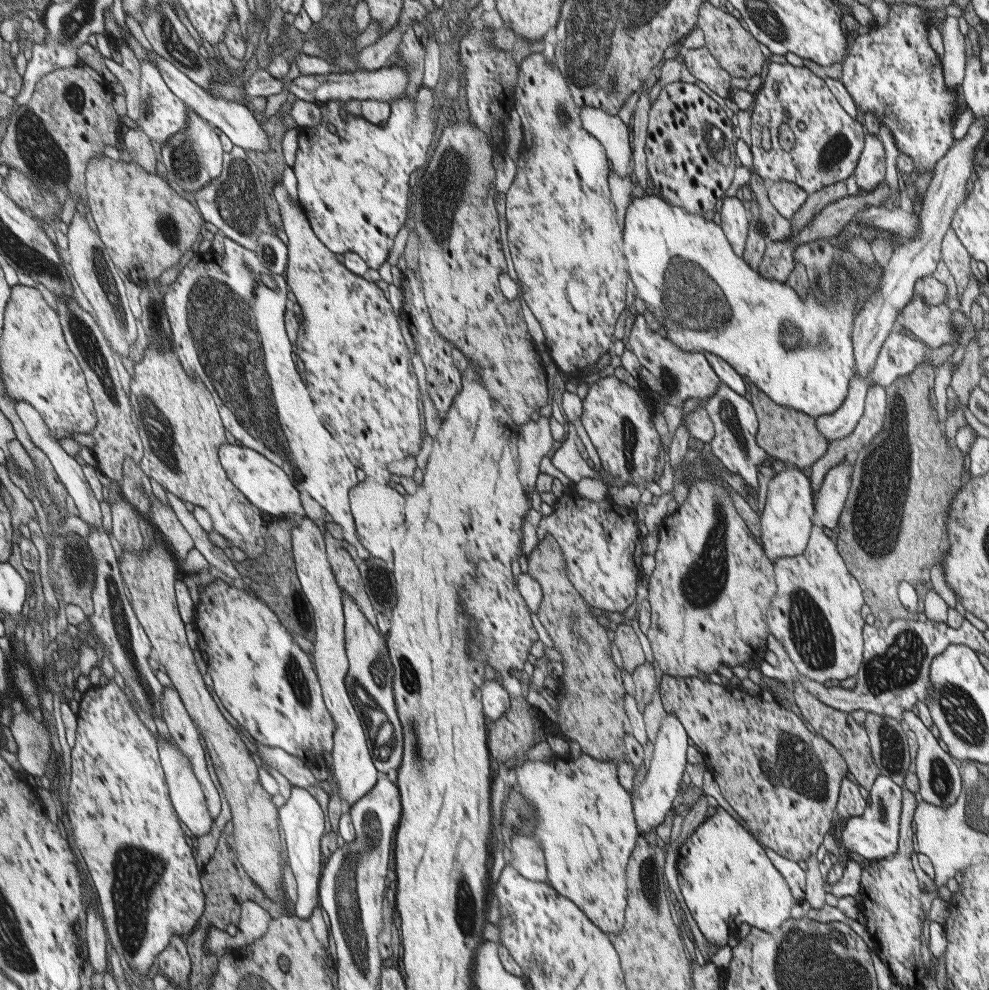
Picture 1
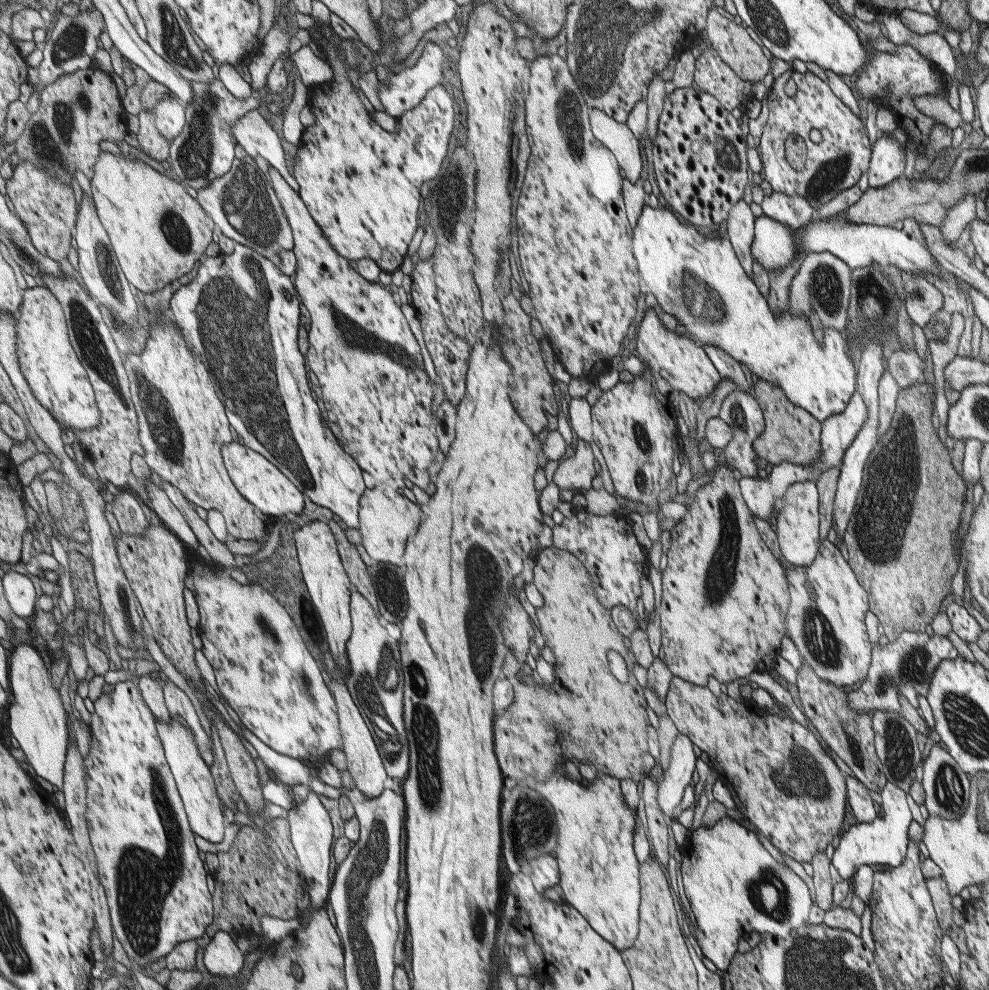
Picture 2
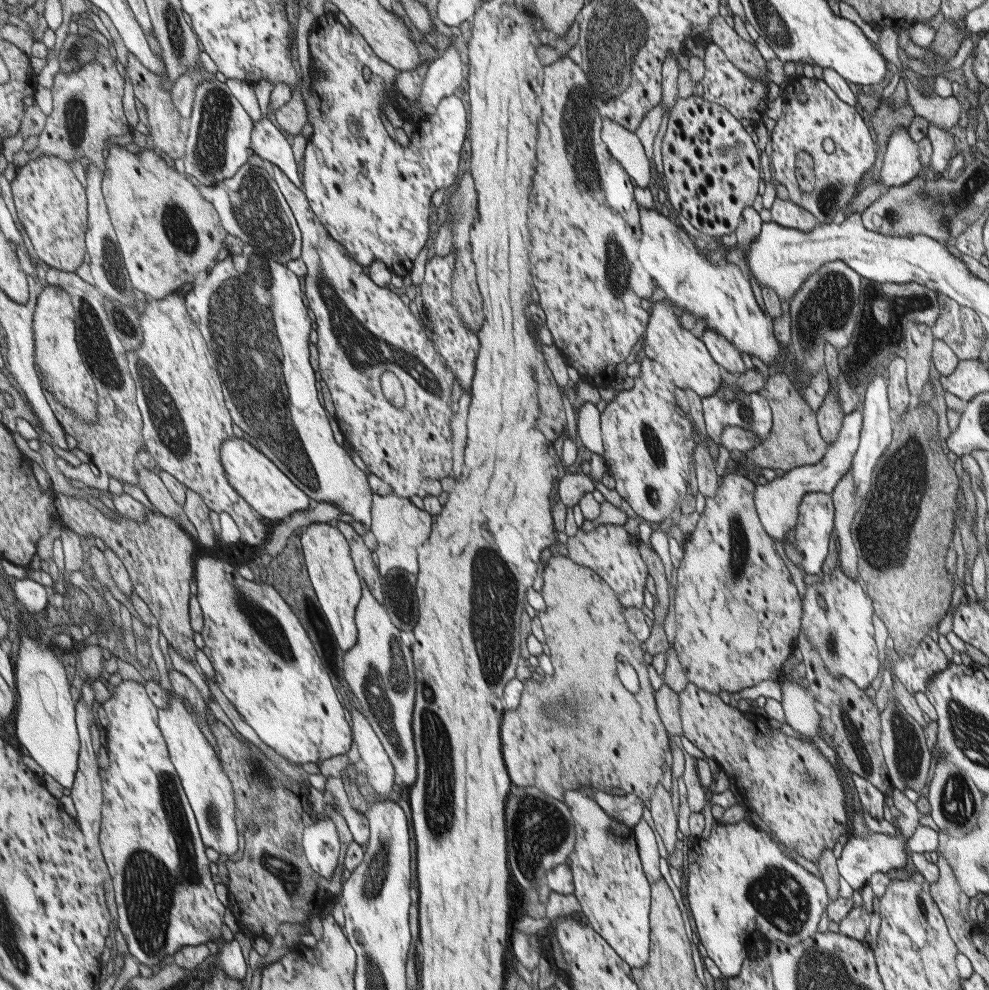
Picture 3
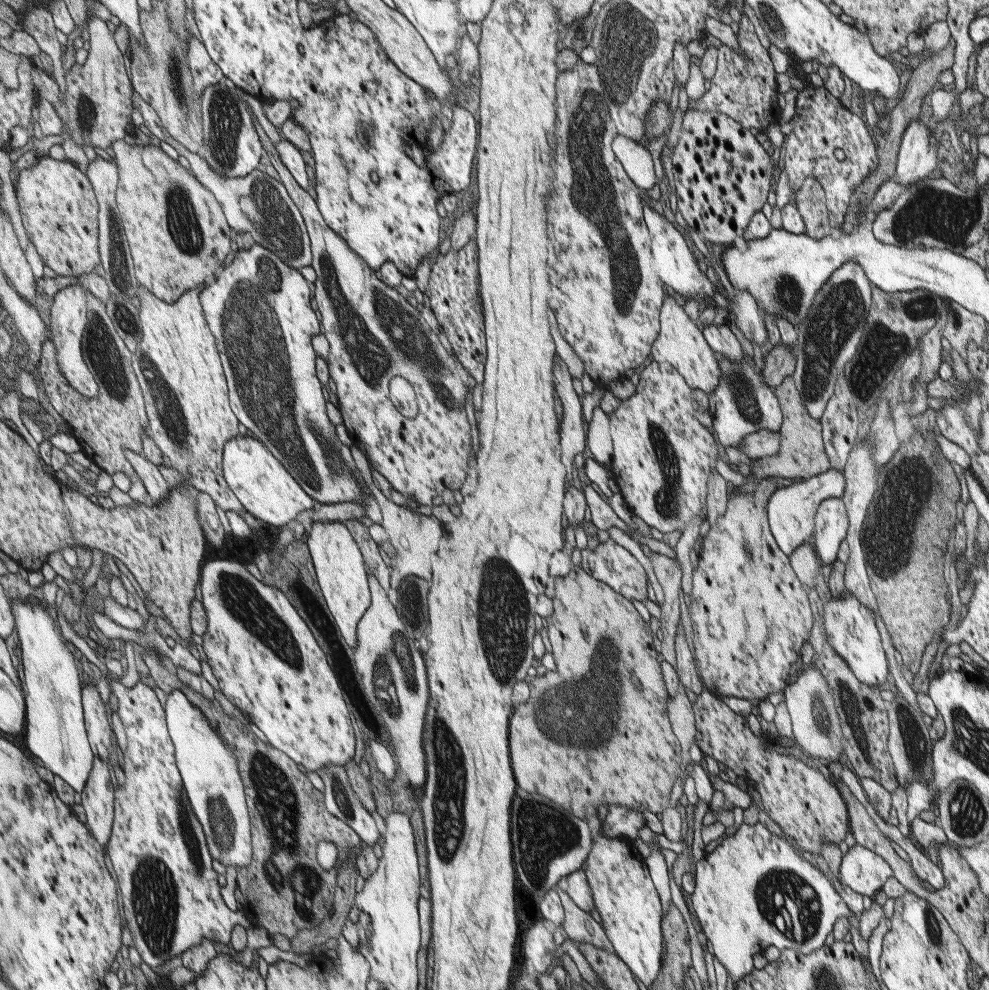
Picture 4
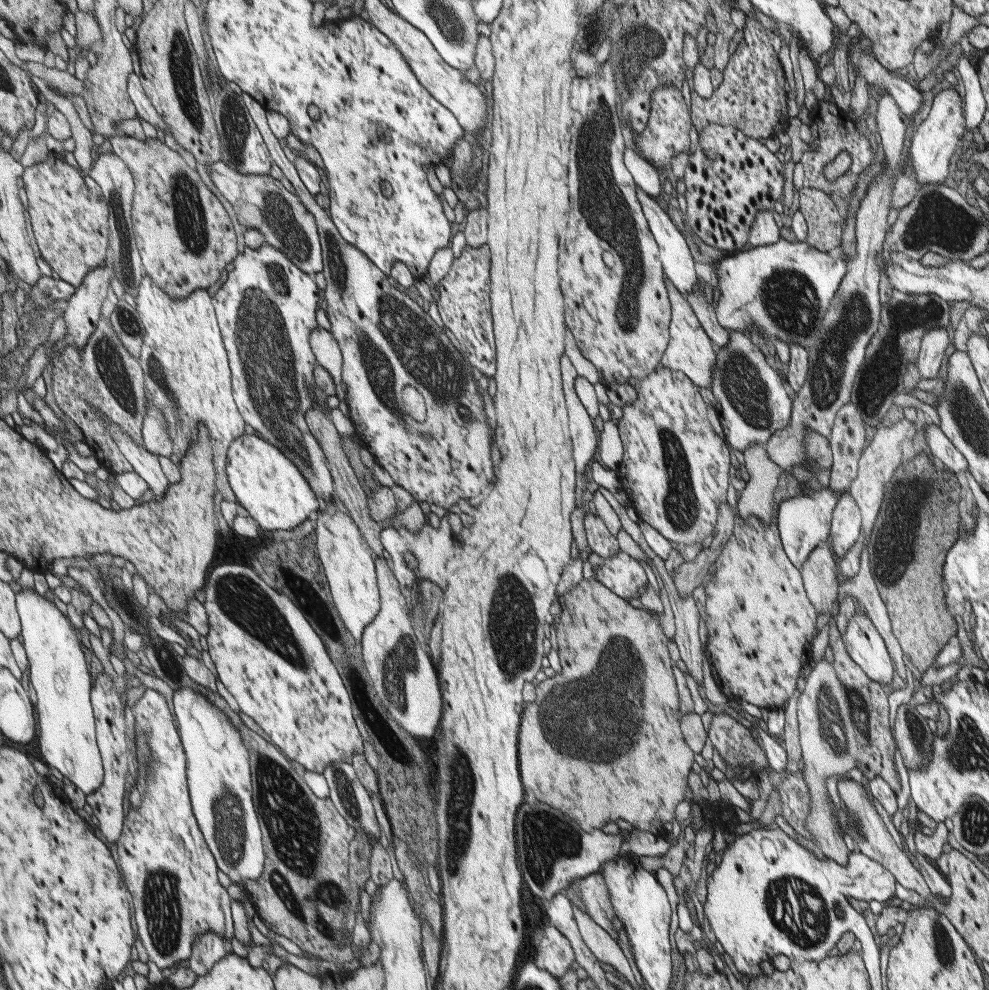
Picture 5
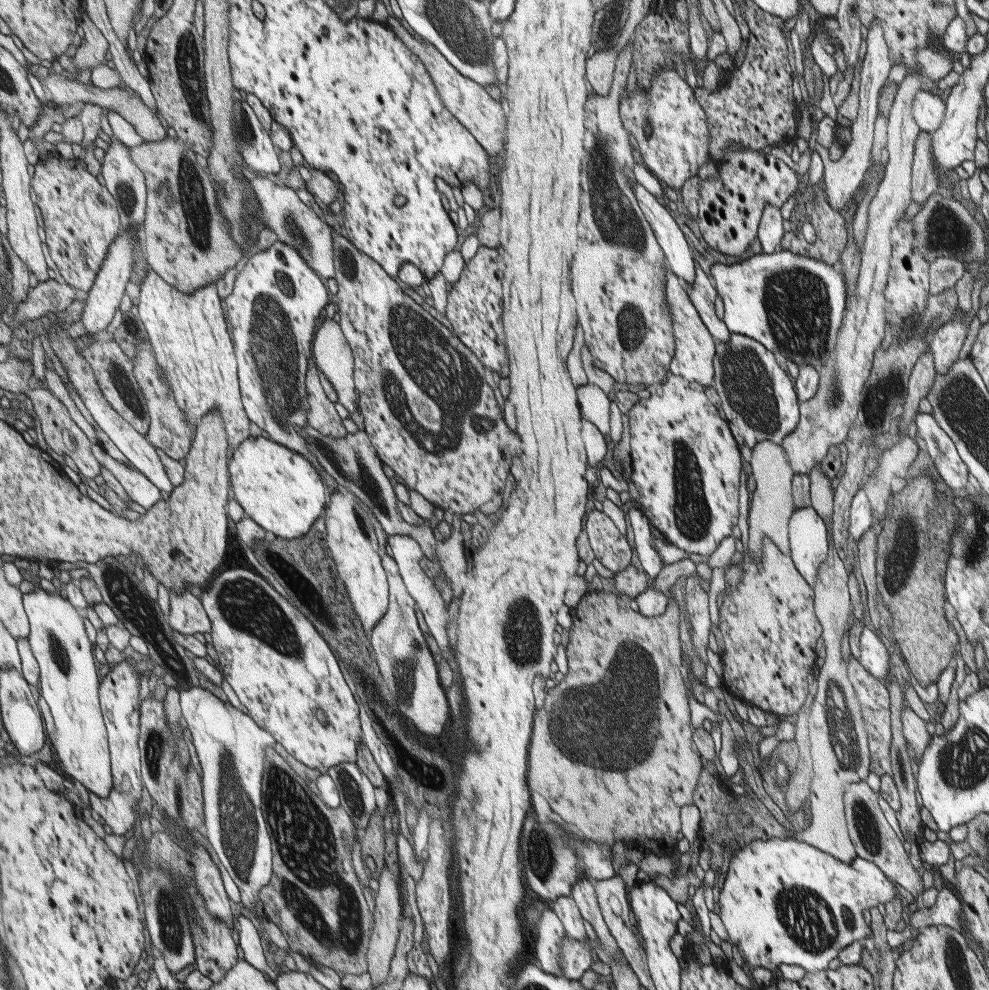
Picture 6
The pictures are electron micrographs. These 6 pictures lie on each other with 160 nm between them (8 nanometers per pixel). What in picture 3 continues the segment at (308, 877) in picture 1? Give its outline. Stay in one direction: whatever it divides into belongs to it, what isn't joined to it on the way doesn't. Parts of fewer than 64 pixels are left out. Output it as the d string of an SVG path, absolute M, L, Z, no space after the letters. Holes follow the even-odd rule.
M322 816L317 824L305 827L303 833L304 853L313 870L325 879L331 878L341 856L341 842L335 822Z

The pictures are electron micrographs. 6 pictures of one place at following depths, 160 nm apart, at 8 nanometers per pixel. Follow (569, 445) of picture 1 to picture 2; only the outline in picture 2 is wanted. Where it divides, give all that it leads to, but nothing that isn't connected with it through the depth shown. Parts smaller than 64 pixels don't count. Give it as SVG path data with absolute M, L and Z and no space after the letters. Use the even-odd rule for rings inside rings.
M577 438L574 454L565 460L559 460L553 474L553 483L561 490L591 489L591 480L595 477L593 468L595 458L586 441Z

